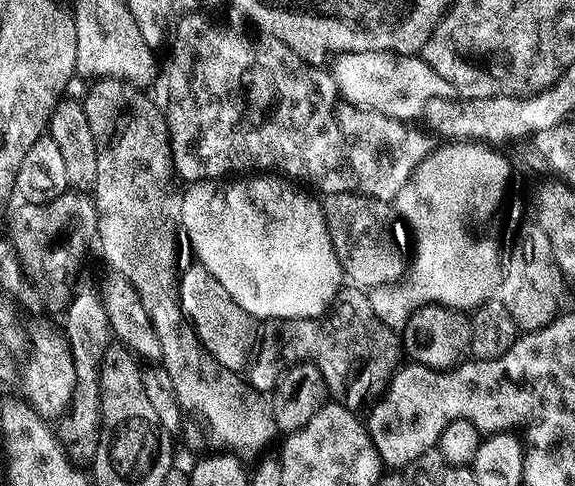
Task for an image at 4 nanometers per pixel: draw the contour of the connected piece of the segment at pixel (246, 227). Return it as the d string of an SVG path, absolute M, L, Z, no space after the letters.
M257 173L232 181L195 183L186 186L181 196L183 235L197 254L194 255L196 262L204 265L211 277L215 277L215 281L235 297L238 305L258 321L320 319L342 294L343 268L331 241L329 222L325 219L326 208L320 198L312 199L308 190L300 189L305 190L288 178Z

